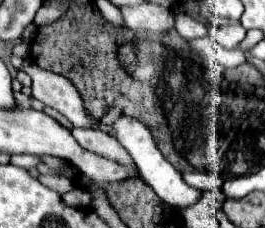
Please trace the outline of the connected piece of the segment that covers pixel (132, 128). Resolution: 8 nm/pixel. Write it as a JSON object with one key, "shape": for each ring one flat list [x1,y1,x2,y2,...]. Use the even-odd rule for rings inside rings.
{"shape":[[123,116,123,118,119,118,119,120,113,124,113,128,115,128,115,138,121,140,121,144,127,148,127,152,133,156,137,168,141,170,139,176,153,188,153,192,155,192,163,202,167,202,167,204,171,204,171,206,175,206,175,208,179,208,179,210,185,210,185,208,193,206,193,204,201,198,201,192,195,190,195,188,191,188,191,186,187,186,187,184,183,182,181,174,179,174,179,172,169,164,169,160,159,152,155,140,153,140,153,136,151,136,151,130,149,130,145,124,141,124,141,122,135,120,135,118]]}

